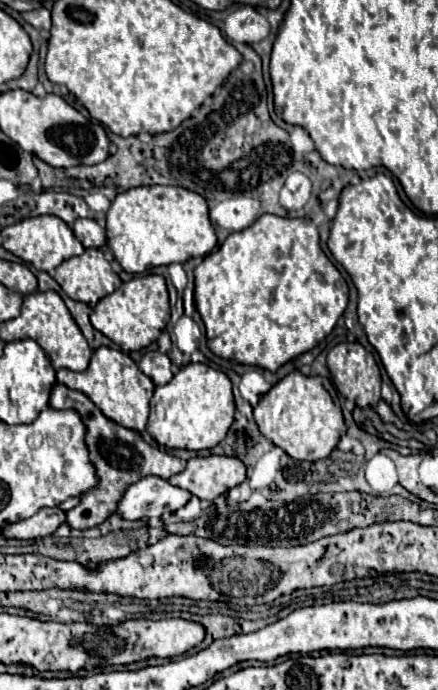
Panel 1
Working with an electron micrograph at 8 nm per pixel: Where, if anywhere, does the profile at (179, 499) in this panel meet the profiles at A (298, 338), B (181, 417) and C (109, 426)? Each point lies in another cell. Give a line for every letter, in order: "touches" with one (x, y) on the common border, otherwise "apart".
A: apart
B: apart
C: touches (134, 483)

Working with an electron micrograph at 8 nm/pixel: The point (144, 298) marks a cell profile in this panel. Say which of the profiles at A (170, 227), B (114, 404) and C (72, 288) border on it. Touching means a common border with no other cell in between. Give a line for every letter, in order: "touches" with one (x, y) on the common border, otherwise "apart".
A: touches (138, 274)
B: touches (122, 349)
C: touches (109, 293)

